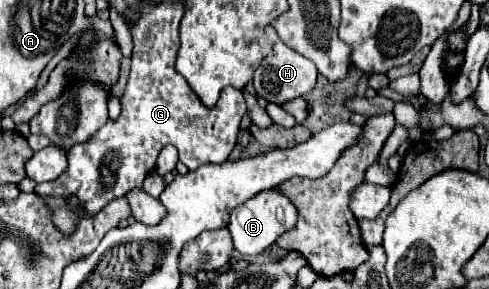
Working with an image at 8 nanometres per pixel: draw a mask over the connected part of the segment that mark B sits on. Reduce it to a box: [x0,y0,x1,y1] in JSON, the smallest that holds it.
[228,188,298,256]

